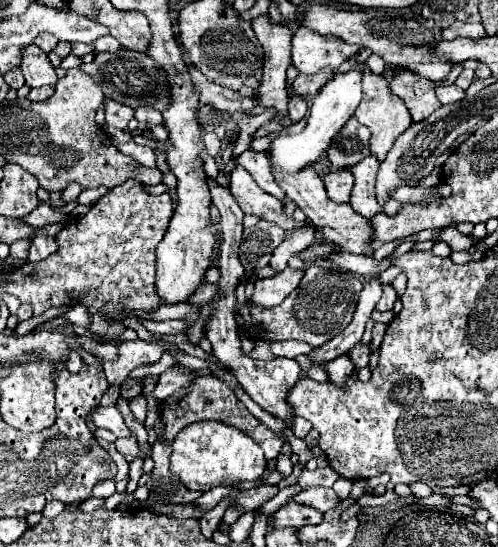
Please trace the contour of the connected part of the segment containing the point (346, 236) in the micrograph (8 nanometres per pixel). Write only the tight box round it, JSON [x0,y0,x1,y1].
[277,167,373,255]

